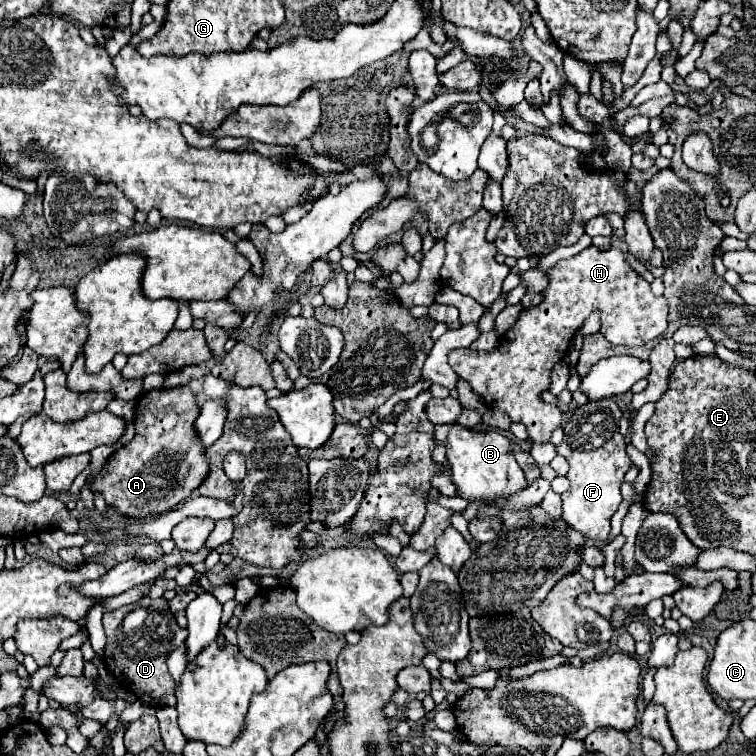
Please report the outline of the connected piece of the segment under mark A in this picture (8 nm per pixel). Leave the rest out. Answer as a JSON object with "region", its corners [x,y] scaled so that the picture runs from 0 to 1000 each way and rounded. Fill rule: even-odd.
{"region":[[[249,511],[225,516],[201,516],[180,526],[180,577],[172,587],[153,595],[138,622],[122,632],[122,648],[135,651],[138,661],[151,661],[161,680],[193,685],[230,675],[238,664],[272,635],[272,593],[257,574],[257,558],[265,548],[259,524]]]}

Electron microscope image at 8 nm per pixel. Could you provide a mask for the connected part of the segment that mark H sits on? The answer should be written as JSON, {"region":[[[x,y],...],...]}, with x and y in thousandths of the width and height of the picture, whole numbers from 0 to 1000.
{"region":[[[780,325],[751,344],[741,344],[733,354],[725,357],[725,365],[728,365],[728,378],[717,386],[720,399],[714,405],[690,410],[685,426],[661,447],[661,455],[653,463],[632,466],[632,463],[622,463],[622,460],[606,460],[593,468],[595,487],[611,503],[616,503],[624,511],[624,516],[648,540],[669,545],[677,558],[696,561],[698,577],[704,585],[725,585],[730,569],[735,569],[743,561],[743,548],[738,545],[738,540],[733,534],[717,532],[717,519],[728,513],[728,492],[730,492],[733,481],[746,476],[759,442],[765,439],[765,434],[770,431],[770,426],[778,421],[778,415],[783,410],[796,413],[796,437],[794,439],[812,458],[817,458],[817,455],[849,458],[849,455],[870,447],[884,431],[881,394],[862,389],[860,376],[849,365],[844,365],[844,360],[831,349],[831,344],[820,328],[810,325],[796,333],[788,325]]]}

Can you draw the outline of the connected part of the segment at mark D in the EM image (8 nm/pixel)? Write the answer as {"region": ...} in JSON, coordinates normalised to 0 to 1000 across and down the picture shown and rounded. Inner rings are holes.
{"region":[[[188,791],[180,799],[156,804],[153,810],[138,810],[135,823],[138,823],[140,841],[143,841],[138,878],[143,881],[146,892],[151,892],[156,897],[156,905],[164,907],[169,915],[180,918],[180,923],[185,923],[190,931],[233,934],[233,921],[230,921],[233,905],[222,889],[220,870],[228,865],[228,860],[233,860],[246,847],[246,833],[241,833],[235,828],[235,823],[230,823],[222,796],[217,791],[209,791],[209,794]],[[188,802],[196,802],[196,817],[193,817],[190,828],[177,836],[164,836],[161,820],[167,817],[167,812],[172,812],[175,807],[188,804]]]}

